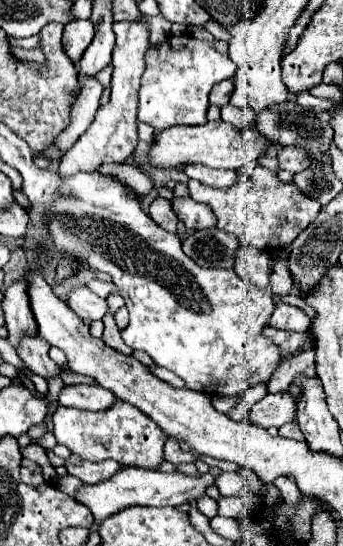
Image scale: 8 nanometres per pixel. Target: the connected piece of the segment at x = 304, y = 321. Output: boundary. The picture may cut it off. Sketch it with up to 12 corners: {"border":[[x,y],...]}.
{"border":[[277,303],[269,325],[307,331],[311,319],[297,307]]}

